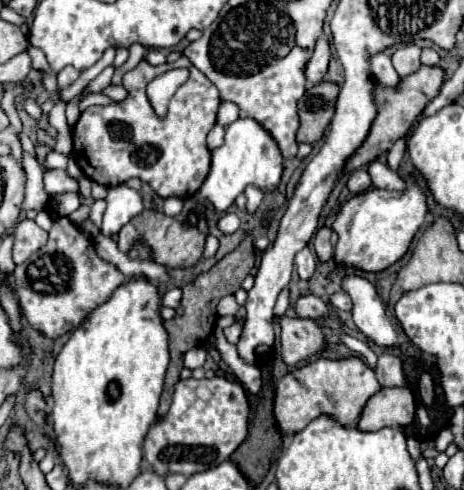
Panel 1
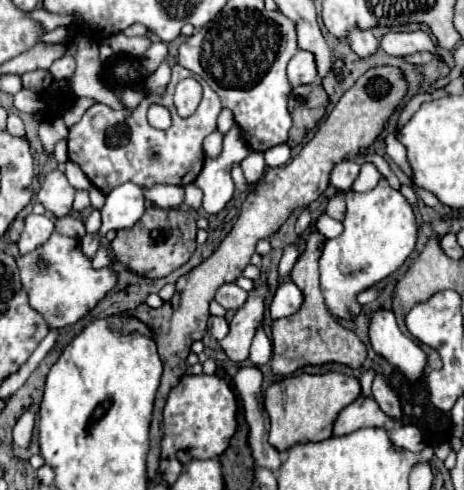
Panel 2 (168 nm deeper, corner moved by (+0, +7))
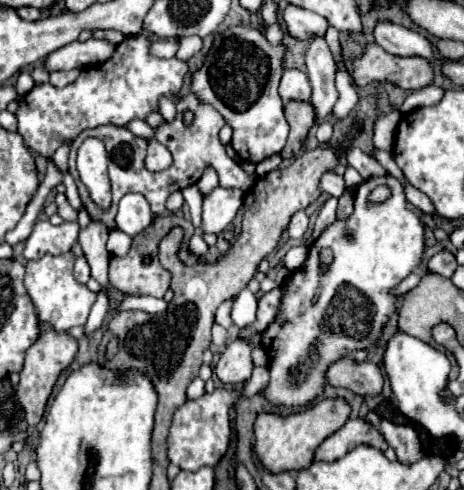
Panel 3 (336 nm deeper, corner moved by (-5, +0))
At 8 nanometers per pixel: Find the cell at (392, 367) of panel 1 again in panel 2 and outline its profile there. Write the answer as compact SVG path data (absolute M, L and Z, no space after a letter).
M383 373L375 375L373 397L375 397L375 401L379 401L379 407L385 413L391 413L391 417L395 417L397 423L401 423L401 405L399 405L397 391L389 385L389 381L387 381L387 377Z

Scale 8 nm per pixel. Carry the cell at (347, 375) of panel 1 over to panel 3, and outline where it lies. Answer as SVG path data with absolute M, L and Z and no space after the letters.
M336 398L336 400L322 400L312 408L306 408L298 414L292 416L278 416L278 414L260 414L254 422L254 442L252 442L252 452L258 460L258 464L272 472L272 474L280 474L280 472L300 472L304 468L308 468L312 464L312 456L314 450L336 430L340 430L344 426L344 422L348 420L350 414L350 406Z

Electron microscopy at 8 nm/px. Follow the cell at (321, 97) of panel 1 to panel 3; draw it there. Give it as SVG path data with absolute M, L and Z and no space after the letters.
M292 100L284 106L284 114L290 126L290 134L288 134L288 142L284 146L284 150L280 152L282 158L292 158L294 154L298 154L298 150L302 148L302 142L308 134L308 130L314 124L314 112L312 112L312 104L310 102L298 102Z

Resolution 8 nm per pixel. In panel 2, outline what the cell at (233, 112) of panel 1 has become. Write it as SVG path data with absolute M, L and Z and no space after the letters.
M223 109L217 119L217 129L221 133L227 133L227 129L231 129L231 125L233 125L233 113L231 113L231 109Z

